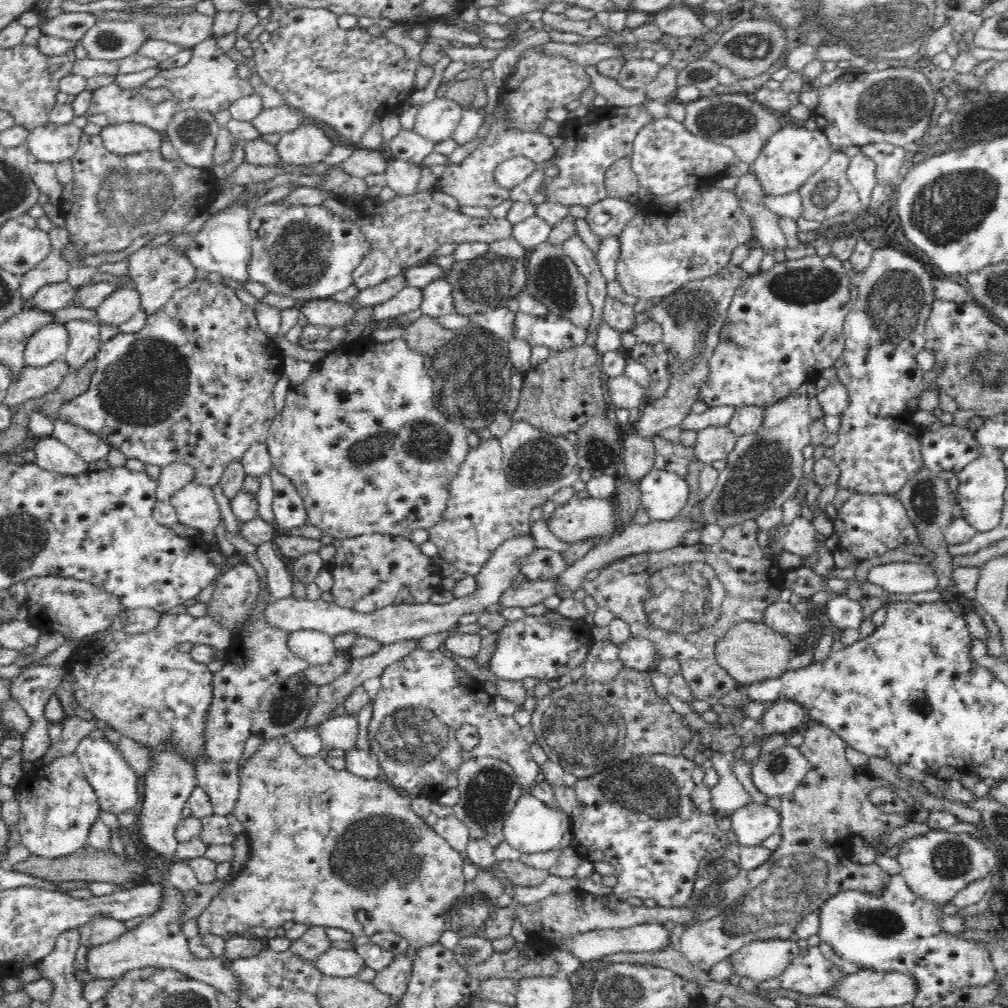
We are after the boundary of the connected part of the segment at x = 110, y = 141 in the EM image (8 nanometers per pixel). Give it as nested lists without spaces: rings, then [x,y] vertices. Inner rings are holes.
[[[133,123],[102,127],[104,148],[114,154],[157,153],[162,146],[158,131]]]

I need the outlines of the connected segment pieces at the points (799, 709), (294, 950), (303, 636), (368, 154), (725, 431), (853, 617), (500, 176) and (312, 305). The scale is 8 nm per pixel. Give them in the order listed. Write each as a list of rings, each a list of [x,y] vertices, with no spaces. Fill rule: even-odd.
[[[788,698],[774,701],[766,706],[760,720],[763,725],[762,735],[767,738],[776,734],[790,735],[798,728],[803,729],[805,708]]]
[[[310,926],[297,940],[291,940],[289,951],[304,962],[316,965],[320,954],[332,948],[332,941],[326,935],[325,926]]]
[[[298,630],[289,633],[288,646],[300,658],[310,665],[322,666],[328,664],[339,653],[332,644],[329,634],[316,630]]]
[[[356,147],[354,152],[342,160],[338,165],[348,174],[365,178],[372,173],[383,173],[386,168],[386,150],[370,150],[363,147]]]
[[[710,425],[696,434],[693,453],[700,464],[724,460],[736,444],[737,436],[728,425]]]
[[[835,594],[823,606],[820,614],[825,612],[830,618],[830,624],[841,630],[846,628],[858,630],[864,619],[860,601],[850,599],[846,594]]]
[[[513,156],[500,161],[492,171],[495,183],[500,187],[513,189],[535,171],[535,163],[524,156]]]
[[[332,299],[308,300],[299,304],[304,318],[308,319],[309,325],[332,328],[344,328],[356,316],[356,309],[352,306],[336,302]]]

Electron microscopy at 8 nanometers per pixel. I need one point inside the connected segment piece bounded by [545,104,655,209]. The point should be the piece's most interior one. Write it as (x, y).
(587, 146)

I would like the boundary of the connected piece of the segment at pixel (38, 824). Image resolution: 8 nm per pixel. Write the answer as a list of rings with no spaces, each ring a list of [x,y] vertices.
[[[64,754],[54,760],[43,760],[24,774],[14,789],[18,802],[18,836],[30,855],[62,858],[75,854],[87,846],[92,824],[100,819],[100,802],[95,789],[88,782],[76,754]]]

